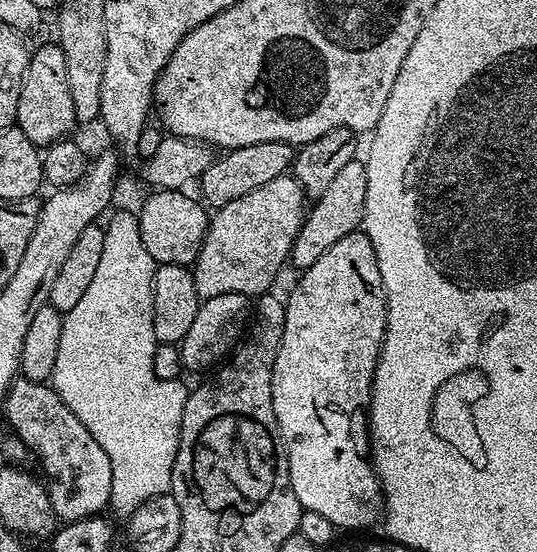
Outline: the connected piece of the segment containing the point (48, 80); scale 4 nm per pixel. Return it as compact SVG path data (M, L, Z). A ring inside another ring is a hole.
M61 46L33 47L24 72L20 88L20 104L16 108L18 129L39 148L51 146L67 137L70 129L76 126L76 112L72 108L72 92L68 92L68 67L64 65L64 52Z

